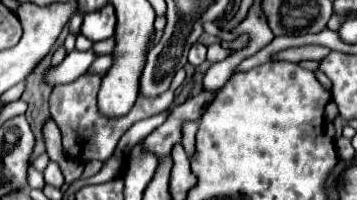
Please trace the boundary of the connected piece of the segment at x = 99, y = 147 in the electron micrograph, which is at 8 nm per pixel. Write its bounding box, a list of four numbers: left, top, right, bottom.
[49,70,185,162]

